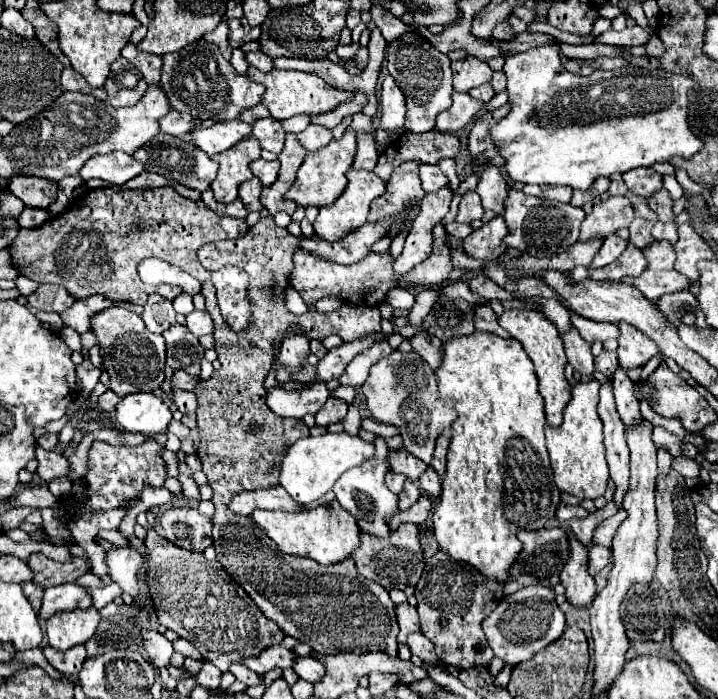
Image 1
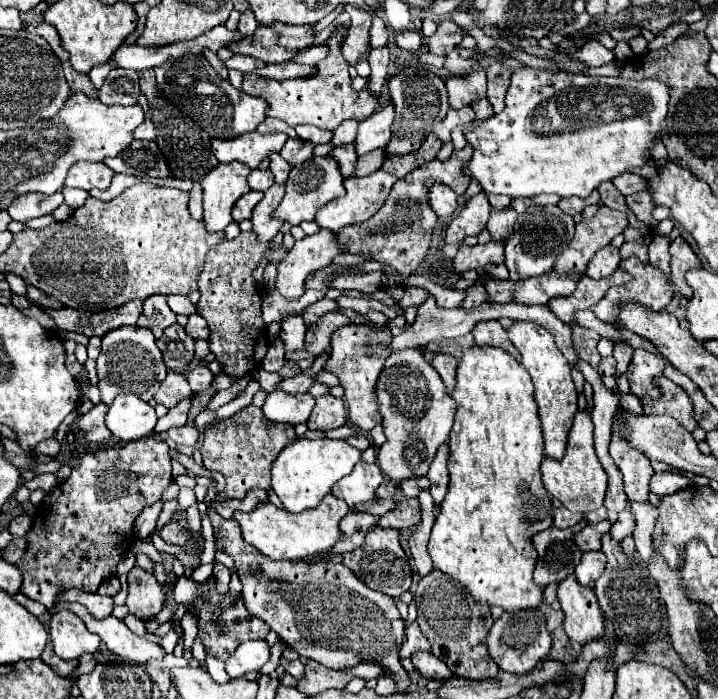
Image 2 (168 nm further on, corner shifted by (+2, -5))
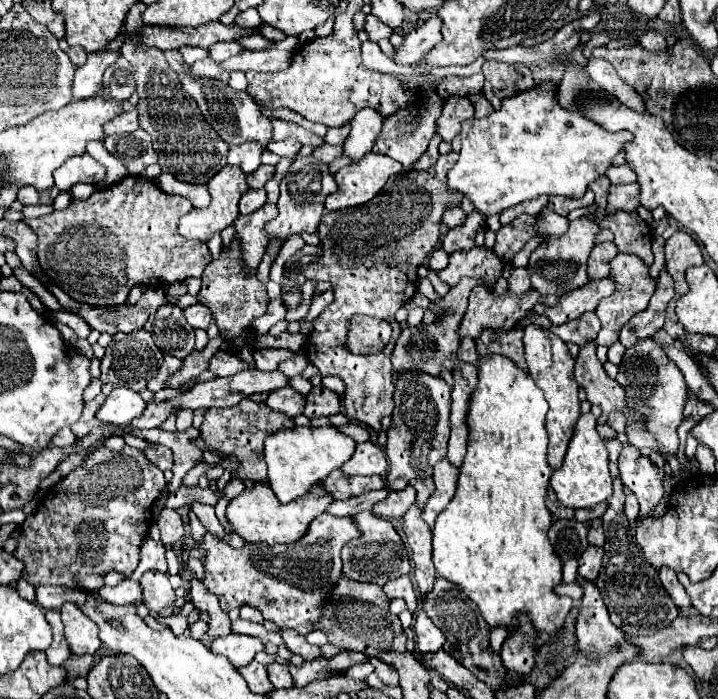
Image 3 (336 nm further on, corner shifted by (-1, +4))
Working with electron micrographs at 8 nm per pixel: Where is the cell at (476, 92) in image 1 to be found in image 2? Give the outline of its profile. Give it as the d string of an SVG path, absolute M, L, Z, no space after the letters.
M478 99L472 103L474 111L476 111L476 119L486 119L492 115L492 105L488 99Z

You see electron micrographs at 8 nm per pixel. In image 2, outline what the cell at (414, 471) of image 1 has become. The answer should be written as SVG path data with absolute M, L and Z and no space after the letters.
M422 477L422 479L406 479L406 483L400 483L400 487L402 487L406 497L418 497L418 493L422 489L430 487L430 481L426 477Z

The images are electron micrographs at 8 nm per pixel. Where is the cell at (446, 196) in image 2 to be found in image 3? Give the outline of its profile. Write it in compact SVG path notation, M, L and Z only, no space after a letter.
M449 208L449 210L445 210L445 214L443 214L443 224L445 224L447 228L459 228L459 226L463 226L463 224L465 224L465 214L463 214L463 210L461 210L461 208Z

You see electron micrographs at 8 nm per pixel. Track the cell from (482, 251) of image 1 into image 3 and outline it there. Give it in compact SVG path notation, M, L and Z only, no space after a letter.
M481 246L473 250L459 250L449 256L449 266L439 272L439 278L447 286L457 286L463 276L481 280L489 290L495 288L497 278L503 272L503 262L495 256L493 250Z

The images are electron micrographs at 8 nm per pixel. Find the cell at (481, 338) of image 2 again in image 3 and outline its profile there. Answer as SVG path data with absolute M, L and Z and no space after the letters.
M485 330L481 338L477 340L477 364L481 358L501 354L515 362L521 370L525 370L525 358L523 358L523 330L509 330L509 332L491 332Z

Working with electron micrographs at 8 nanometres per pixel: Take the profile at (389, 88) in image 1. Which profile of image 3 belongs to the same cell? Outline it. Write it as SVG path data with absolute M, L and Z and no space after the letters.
M365 108L357 112L351 122L351 132L343 142L343 156L357 162L367 152L371 152L371 146L379 136L381 126L383 126L383 118L375 110Z

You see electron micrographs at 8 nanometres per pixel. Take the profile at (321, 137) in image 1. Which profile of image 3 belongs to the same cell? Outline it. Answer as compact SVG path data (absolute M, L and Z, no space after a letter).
M287 138L283 142L271 142L267 146L269 152L273 152L277 156L287 156L287 158L293 158L299 152L299 148L301 148L301 144L295 138Z

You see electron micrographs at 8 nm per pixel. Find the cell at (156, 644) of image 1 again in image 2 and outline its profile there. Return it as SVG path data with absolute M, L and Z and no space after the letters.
M58 603L54 609L50 609L50 613L56 613L56 611L60 611L60 609L70 609L70 611L74 611L80 619L84 619L86 627L88 627L92 633L100 635L100 639L106 643L106 647L108 647L112 653L120 655L122 659L130 659L130 661L134 661L134 663L138 663L138 665L144 665L144 663L148 663L150 659L164 659L164 655L166 655L166 651L164 651L156 641L152 641L152 639L148 639L148 637L138 637L138 635L134 635L134 633L126 627L126 623L120 621L120 619L116 619L114 615L110 615L110 617L106 617L106 619L94 619L94 617L86 611L86 607L82 607L82 605L78 605L78 603Z

